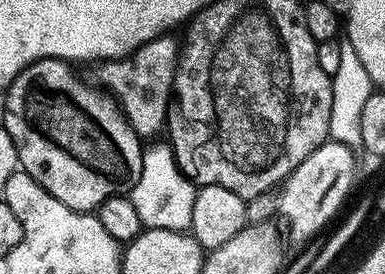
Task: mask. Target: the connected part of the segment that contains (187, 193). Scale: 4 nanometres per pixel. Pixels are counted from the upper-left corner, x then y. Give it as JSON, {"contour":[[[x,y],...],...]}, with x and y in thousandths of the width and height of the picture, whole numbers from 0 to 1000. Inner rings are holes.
{"contour":[[[439,522],[400,526],[369,558],[369,617],[353,679],[335,701],[353,781],[364,781],[379,832],[423,832],[449,847],[483,847],[499,810],[499,737],[509,686],[462,613],[452,544]]]}

